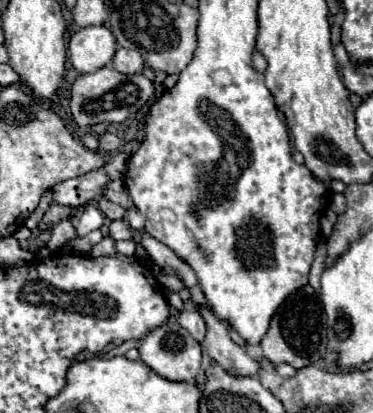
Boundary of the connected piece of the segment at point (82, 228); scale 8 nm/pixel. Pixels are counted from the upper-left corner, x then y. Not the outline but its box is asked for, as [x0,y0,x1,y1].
[77,203,105,237]

